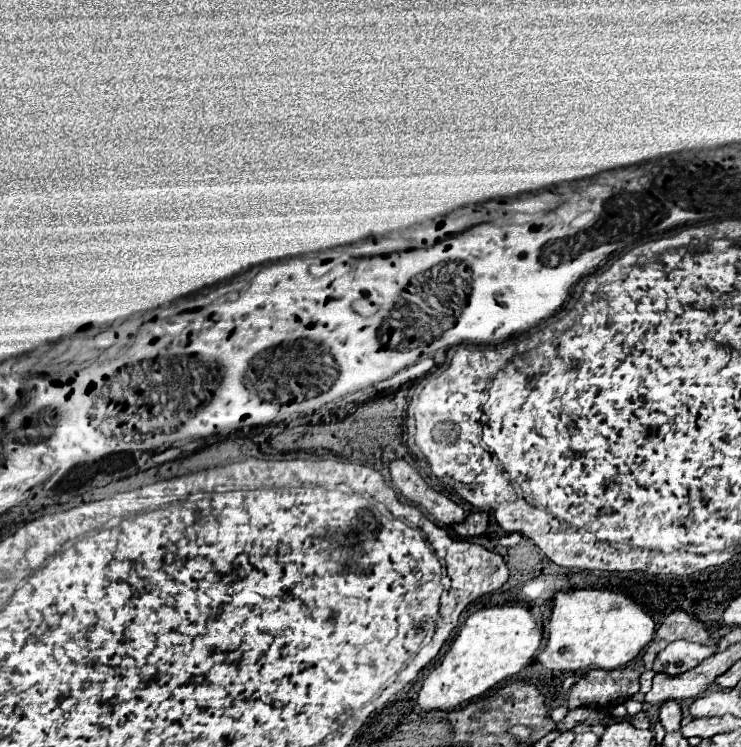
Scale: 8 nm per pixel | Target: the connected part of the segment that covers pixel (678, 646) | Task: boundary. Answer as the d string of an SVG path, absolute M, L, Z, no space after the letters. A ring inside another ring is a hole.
M676 640L676 642L668 644L656 656L654 670L678 674L678 672L694 668L696 664L700 664L704 658L712 656L714 652L716 652L716 646L702 646L702 644L694 644L688 640Z

